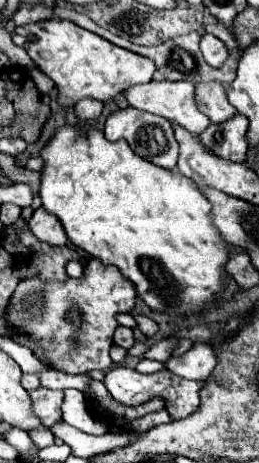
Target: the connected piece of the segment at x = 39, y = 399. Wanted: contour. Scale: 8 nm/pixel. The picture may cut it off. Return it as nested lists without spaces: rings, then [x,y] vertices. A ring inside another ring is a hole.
[[[39,387],[35,391],[29,391],[29,397],[33,401],[33,411],[43,425],[51,427],[55,421],[61,419],[63,391],[51,391],[51,389]]]

